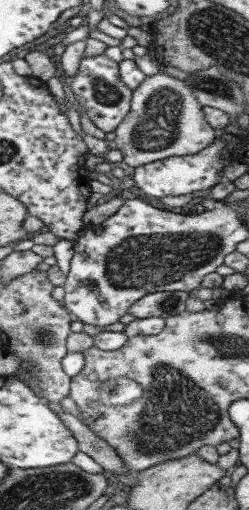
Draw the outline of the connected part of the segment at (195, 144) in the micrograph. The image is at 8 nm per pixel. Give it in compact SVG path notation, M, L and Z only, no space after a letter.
M160 72L153 76L145 76L140 84L131 90L129 111L113 132L116 149L120 150L122 160L128 166L142 166L170 156L196 154L212 145L216 136L220 134L219 130L213 130L207 124L201 104L185 85L185 82Z

